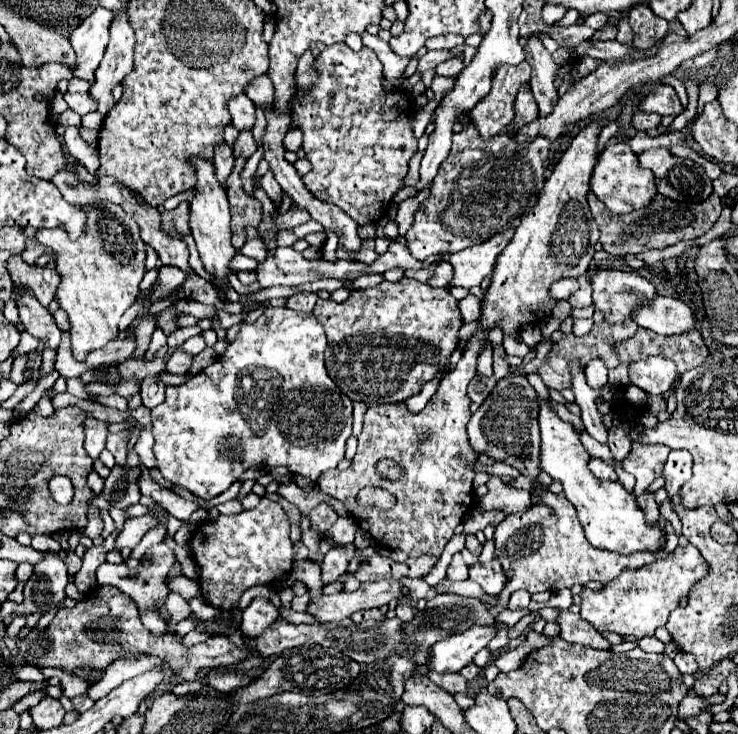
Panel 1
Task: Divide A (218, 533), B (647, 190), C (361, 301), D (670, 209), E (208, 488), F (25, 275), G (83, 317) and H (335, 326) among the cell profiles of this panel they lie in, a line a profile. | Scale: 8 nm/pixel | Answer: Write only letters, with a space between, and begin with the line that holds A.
A
B
C H
D
E
F
G

